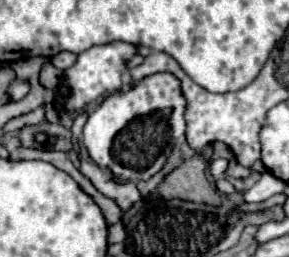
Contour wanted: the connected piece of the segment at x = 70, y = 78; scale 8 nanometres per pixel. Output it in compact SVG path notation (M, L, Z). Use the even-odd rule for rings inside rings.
M109 42L109 44L103 44L103 46L93 46L89 50L85 50L83 54L79 54L75 66L65 70L63 80L69 88L69 96L65 98L65 110L71 112L71 114L77 114L87 104L95 102L99 96L109 94L109 92L117 92L123 86L121 84L121 72L125 70L125 60L129 60L135 52L137 52L137 48L133 44Z

